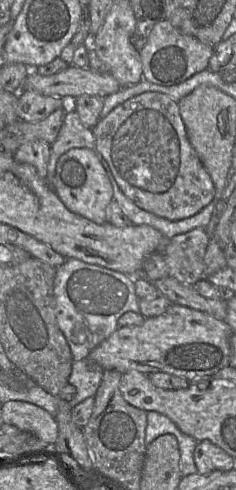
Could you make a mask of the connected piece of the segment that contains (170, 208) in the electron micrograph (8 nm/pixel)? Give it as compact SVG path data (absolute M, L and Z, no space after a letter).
M145 92L132 97L101 118L92 132L96 140L96 152L108 163L121 191L139 208L178 221L197 214L214 199L212 179L189 142L178 103L169 96Z

